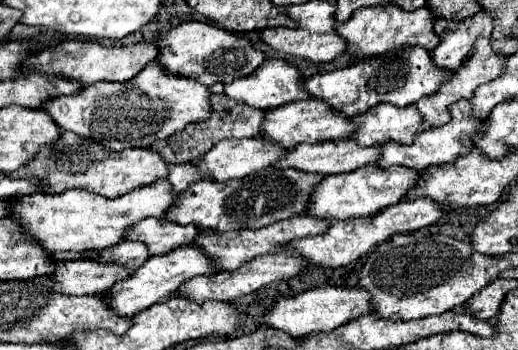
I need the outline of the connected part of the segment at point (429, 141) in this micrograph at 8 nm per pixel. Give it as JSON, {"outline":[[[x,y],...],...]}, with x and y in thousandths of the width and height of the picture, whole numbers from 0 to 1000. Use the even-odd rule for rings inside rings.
{"outline":[[[892,280],[880,297],[869,297],[869,326],[873,343],[849,366],[830,366],[811,377],[811,389],[803,389],[803,400],[795,411],[764,411],[764,406],[749,406],[737,411],[737,446],[726,463],[730,474],[788,474],[795,486],[819,486],[822,474],[838,474],[838,469],[865,469],[873,457],[880,457],[884,446],[903,440],[915,423],[915,394],[927,377],[927,366],[934,360],[934,349],[919,331],[911,331],[911,291]]]}

